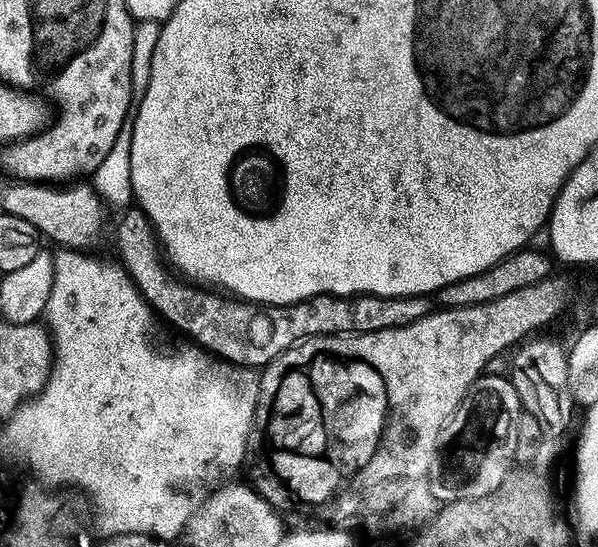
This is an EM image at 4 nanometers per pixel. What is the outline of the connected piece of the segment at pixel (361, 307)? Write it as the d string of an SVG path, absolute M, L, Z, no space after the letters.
M136 206L129 207L124 214L116 228L116 252L120 255L119 263L144 297L145 305L173 324L182 335L189 336L193 345L199 346L213 357L225 356L229 360L225 361L232 366L260 370L265 364L278 358L278 354L287 352L293 344L309 340L311 336L338 336L341 332L373 332L397 328L428 315L430 311L427 295L363 294L312 296L308 300L299 300L297 304L282 304L258 310L257 305L247 300L225 298L219 291L205 290L187 279L171 280L168 277L169 269L160 265L162 245L147 214Z

